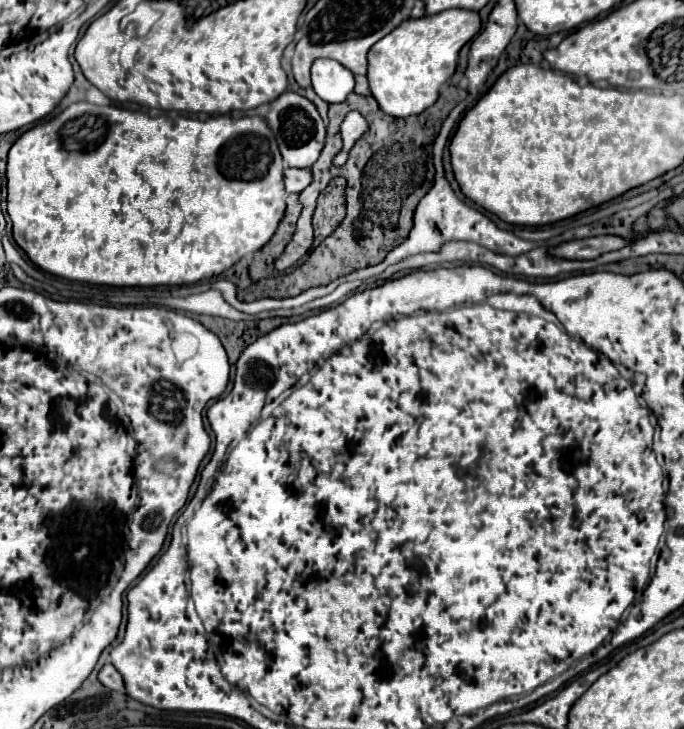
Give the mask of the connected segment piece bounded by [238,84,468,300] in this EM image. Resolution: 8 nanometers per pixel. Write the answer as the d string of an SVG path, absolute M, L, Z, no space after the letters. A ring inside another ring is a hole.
M446 84L434 106L430 106L428 110L424 110L418 116L410 116L404 120L384 114L372 96L358 96L354 92L344 102L330 104L330 110L328 110L330 124L328 124L326 144L320 152L320 158L312 166L312 176L314 176L312 184L300 192L300 202L304 208L298 218L292 242L310 238L310 232L312 232L310 220L314 214L316 198L334 176L344 176L348 180L346 218L340 222L340 226L326 240L322 240L322 244L316 250L312 250L310 260L306 264L302 264L300 268L296 268L294 272L290 272L286 276L274 276L274 278L264 278L260 282L254 282L250 288L238 292L238 298L254 300L254 298L264 298L264 296L274 296L274 298L296 296L312 286L330 284L332 280L346 276L354 270L382 262L392 248L396 248L398 244L402 244L408 238L408 234L414 226L414 222L412 222L414 210L416 210L420 198L434 184L434 154L432 154L434 140L442 128L442 122L448 118L450 110L460 100L464 100L466 94L468 92L464 88ZM350 110L358 110L366 118L368 132L364 136L360 136L356 140L356 144L352 146L346 166L334 168L332 158L342 148L340 124Z

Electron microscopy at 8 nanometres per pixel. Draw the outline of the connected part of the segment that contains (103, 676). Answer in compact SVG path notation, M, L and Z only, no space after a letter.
M104 664L100 674L98 674L98 680L110 688L110 690L124 690L124 680L120 676L120 672L112 666L112 664Z

